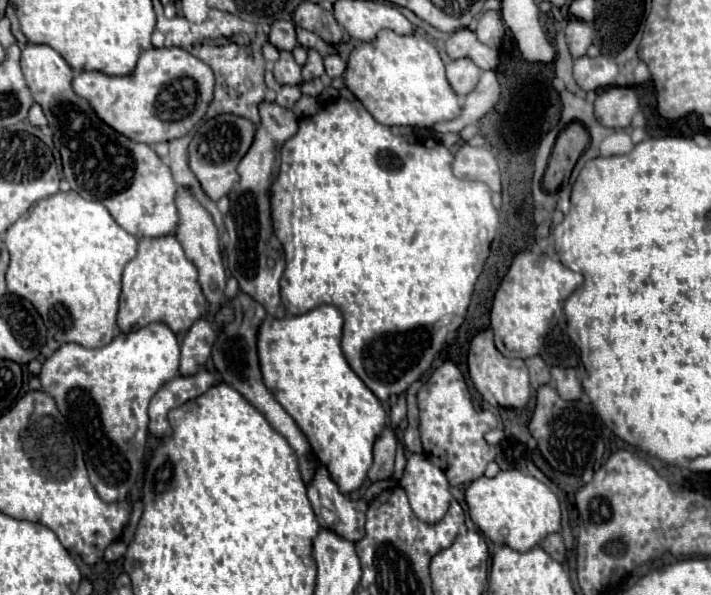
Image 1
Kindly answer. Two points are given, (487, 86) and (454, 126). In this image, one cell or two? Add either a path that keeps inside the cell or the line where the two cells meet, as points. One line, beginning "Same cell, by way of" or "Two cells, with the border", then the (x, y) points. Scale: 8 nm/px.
Same cell, by way of (474, 108)

